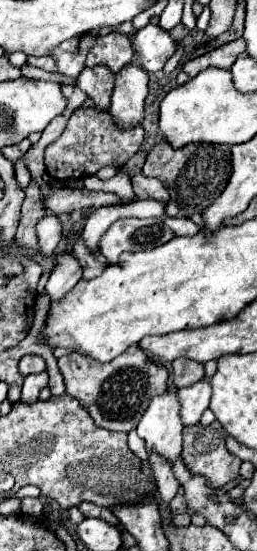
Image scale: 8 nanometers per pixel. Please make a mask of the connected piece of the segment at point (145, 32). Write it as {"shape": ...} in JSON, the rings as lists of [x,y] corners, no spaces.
{"shape":[[[147,25],[139,29],[133,37],[133,49],[137,63],[149,71],[157,73],[165,67],[169,57],[177,51],[177,41],[159,25]]]}

